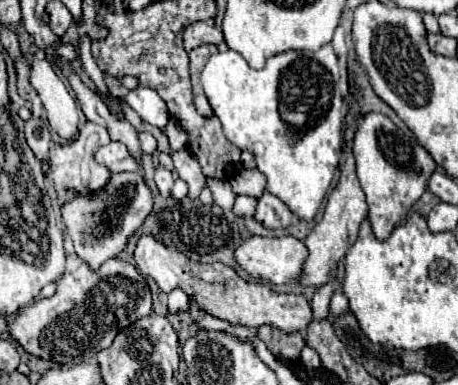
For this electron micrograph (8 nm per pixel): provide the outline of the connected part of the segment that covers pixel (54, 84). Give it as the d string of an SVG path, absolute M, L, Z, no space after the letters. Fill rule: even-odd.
M32 59L32 87L38 91L46 113L50 129L56 131L62 139L70 141L78 135L78 107L64 87L64 83L54 73L52 65L46 59Z

